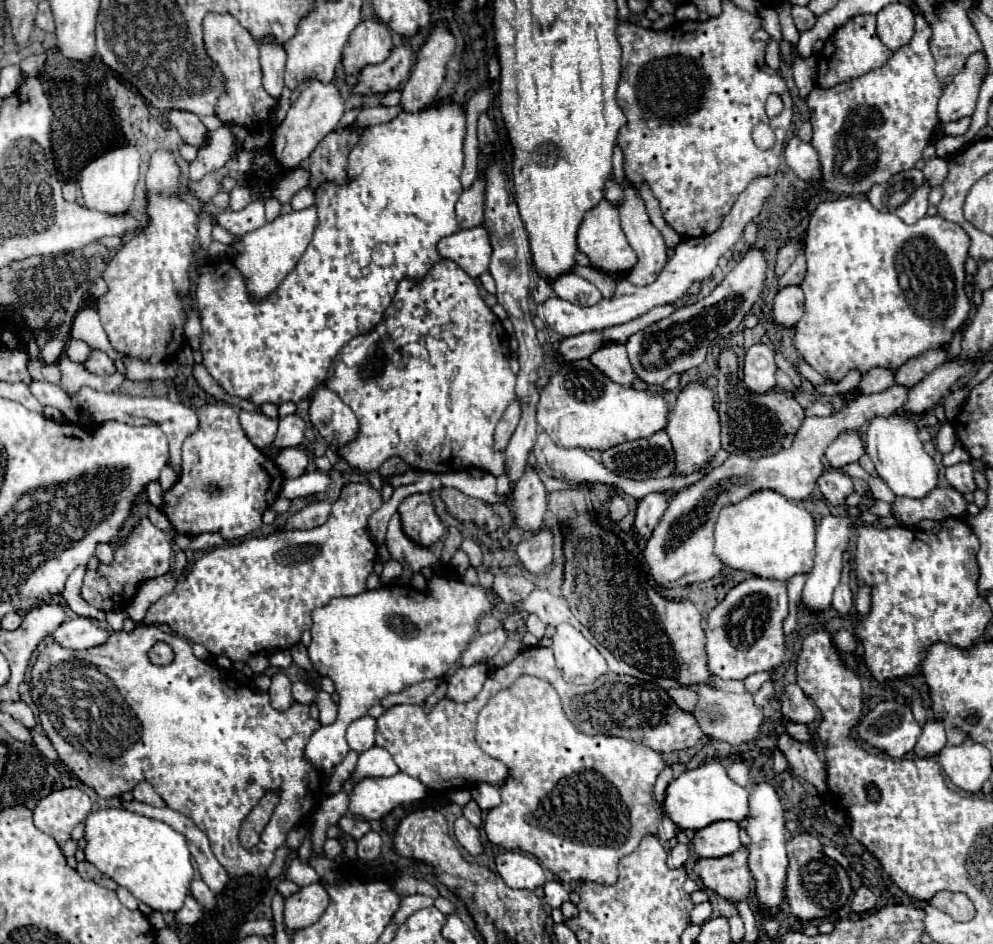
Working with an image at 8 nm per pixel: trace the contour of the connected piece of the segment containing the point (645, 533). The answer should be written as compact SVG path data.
M648 493L644 499L638 501L634 529L640 533L640 537L644 539L650 537L666 507L668 507L668 499L664 493Z

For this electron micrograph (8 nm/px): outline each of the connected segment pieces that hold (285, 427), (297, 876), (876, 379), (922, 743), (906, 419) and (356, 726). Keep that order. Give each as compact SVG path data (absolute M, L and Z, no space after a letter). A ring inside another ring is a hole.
M294 413L280 419L276 439L272 441L272 447L286 449L286 447L298 447L304 439L304 421Z
M294 859L294 861L288 865L286 879L294 881L296 885L302 885L302 887L304 887L304 885L310 885L310 883L320 881L320 879L318 879L318 875L316 875L316 871L314 871L310 865L306 865L306 863L298 861L298 859Z
M874 367L862 375L858 389L862 389L862 393L866 393L866 395L868 393L880 393L882 389L888 389L890 385L894 385L894 375L896 375L896 371L892 371L892 369Z
M928 719L924 725L924 731L914 747L914 753L918 757L928 757L928 755L938 755L942 747L946 745L946 729L944 721L938 719Z
M904 413L904 415L888 415L880 417L876 415L866 433L866 453L876 465L876 473L880 479L898 495L898 497L916 497L922 499L938 485L938 467L934 459L924 451L922 441L918 439L918 425L916 421Z
M360 717L356 719L348 731L346 731L346 741L352 751L364 753L374 745L374 719L372 717Z

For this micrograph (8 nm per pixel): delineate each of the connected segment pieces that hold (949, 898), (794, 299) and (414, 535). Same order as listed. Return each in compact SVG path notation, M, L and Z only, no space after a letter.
M942 891L936 893L934 899L930 900L930 904L938 907L940 911L948 913L955 921L967 922L975 916L975 907L970 903L970 899L962 893L950 893L950 891Z
M798 285L784 287L778 291L772 307L774 319L778 325L794 329L804 313L804 293Z
M428 493L408 495L400 503L398 513L402 521L402 531L420 547L432 547L444 535L444 527L434 511Z

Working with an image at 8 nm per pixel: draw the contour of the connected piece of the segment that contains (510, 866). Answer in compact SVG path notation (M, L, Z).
M504 851L496 857L496 869L504 883L512 889L530 889L546 883L544 869L540 863L520 851Z

